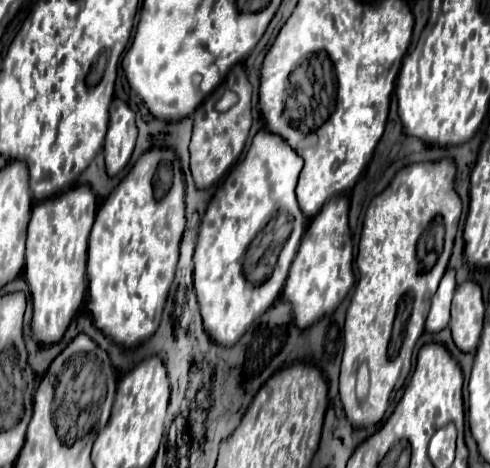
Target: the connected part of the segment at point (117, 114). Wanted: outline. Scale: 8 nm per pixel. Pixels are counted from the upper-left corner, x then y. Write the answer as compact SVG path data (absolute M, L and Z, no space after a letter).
M114 99L110 105L110 125L104 143L106 173L110 177L116 177L128 165L136 145L136 135L134 111L124 101Z

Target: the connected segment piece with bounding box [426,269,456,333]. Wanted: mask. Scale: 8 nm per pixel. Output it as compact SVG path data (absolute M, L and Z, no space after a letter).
M448 269L444 273L444 279L440 281L440 287L438 287L436 295L432 297L432 309L430 309L428 319L426 319L426 331L428 333L440 333L448 325L448 321L450 321L450 303L452 303L454 289L456 289L454 271Z

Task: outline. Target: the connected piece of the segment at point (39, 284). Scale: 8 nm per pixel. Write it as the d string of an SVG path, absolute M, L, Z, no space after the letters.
M80 185L64 195L56 195L56 199L48 199L48 203L38 203L32 209L25 251L24 279L30 287L34 303L32 333L40 345L50 347L58 343L84 301L88 235L98 209L96 201L98 199L94 193L90 197L90 187Z

